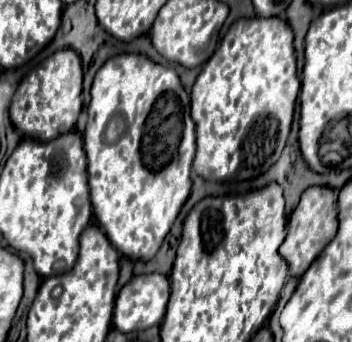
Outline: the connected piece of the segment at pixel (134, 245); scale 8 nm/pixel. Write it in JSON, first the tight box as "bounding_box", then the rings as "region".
{"bounding_box":[84,53,196,259],"region":[[[142,53],[110,57],[94,75],[90,95],[84,151],[88,157],[88,185],[94,217],[112,245],[126,257],[152,259],[192,187],[190,171],[196,151],[196,127],[190,117],[190,97],[174,69],[162,67]]]}

